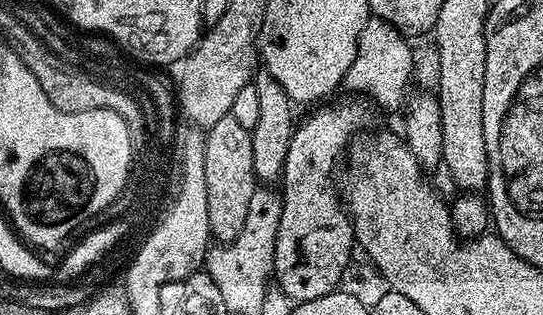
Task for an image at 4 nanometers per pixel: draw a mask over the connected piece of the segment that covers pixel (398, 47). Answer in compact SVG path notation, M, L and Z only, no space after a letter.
M369 16L359 36L354 62L344 76L343 88L356 92L353 93L356 95L370 95L386 111L401 110L405 100L404 91L414 69L414 55L410 45L406 36L398 32L392 24L380 17Z

